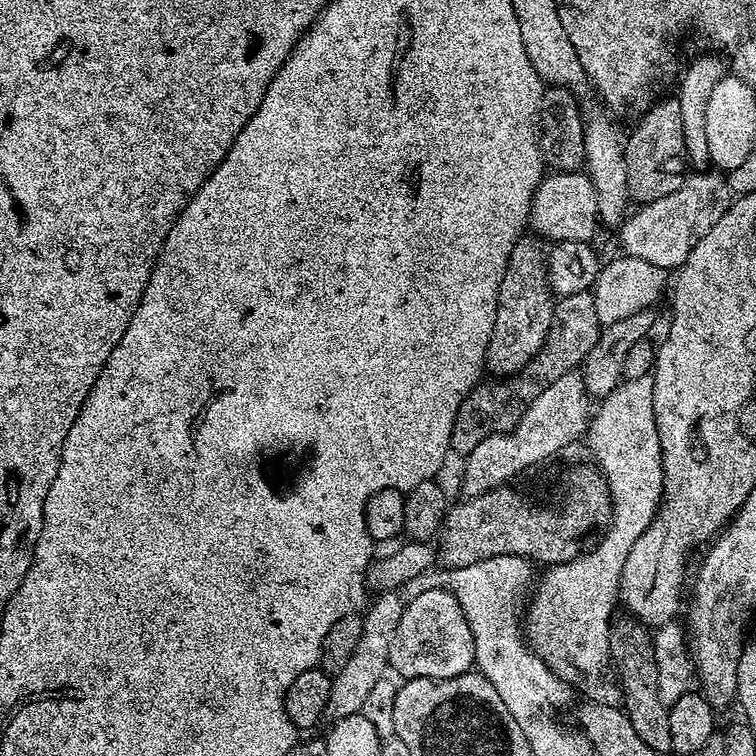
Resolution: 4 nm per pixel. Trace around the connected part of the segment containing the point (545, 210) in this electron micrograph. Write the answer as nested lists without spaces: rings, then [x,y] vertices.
[[[553,171],[551,174],[545,175],[539,186],[536,187],[536,194],[532,197],[530,228],[537,237],[548,242],[557,240],[591,241],[596,228],[598,229],[599,219],[600,211],[596,191],[592,181],[583,171]]]

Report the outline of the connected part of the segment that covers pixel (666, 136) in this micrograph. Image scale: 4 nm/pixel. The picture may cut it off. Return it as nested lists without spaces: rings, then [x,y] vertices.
[[[674,98],[660,100],[641,118],[636,129],[627,133],[624,142],[629,197],[641,205],[674,194],[686,179],[687,158],[686,138],[682,138],[682,109]]]

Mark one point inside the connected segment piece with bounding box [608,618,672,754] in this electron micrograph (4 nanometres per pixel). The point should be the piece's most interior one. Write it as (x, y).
(630, 642)

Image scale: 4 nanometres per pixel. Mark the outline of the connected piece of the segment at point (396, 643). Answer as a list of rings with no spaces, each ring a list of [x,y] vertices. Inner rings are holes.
[[[447,587],[428,588],[417,594],[413,600],[409,599],[402,610],[402,622],[398,622],[398,630],[394,630],[394,638],[390,642],[389,669],[394,673],[401,672],[401,677],[413,680],[414,678],[454,678],[458,674],[469,671],[473,667],[476,655],[474,654],[474,638],[470,626],[464,617],[462,606]]]

